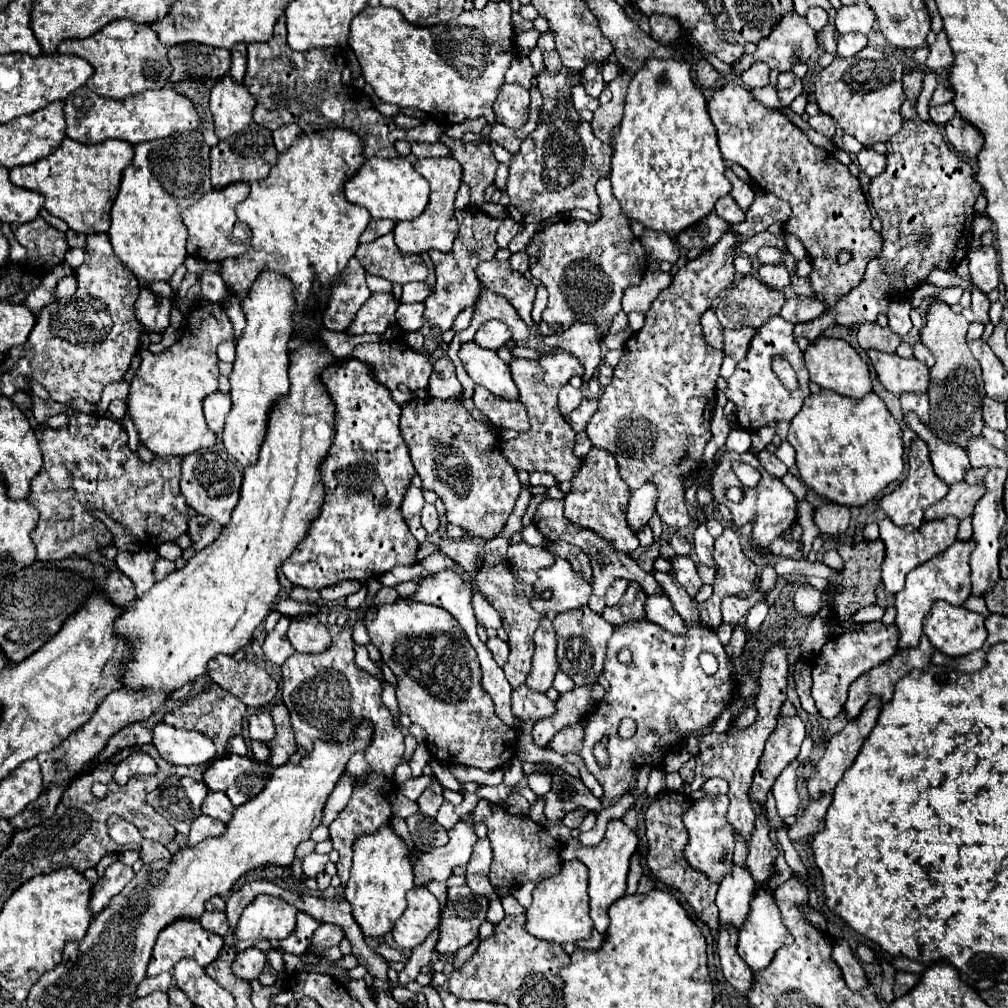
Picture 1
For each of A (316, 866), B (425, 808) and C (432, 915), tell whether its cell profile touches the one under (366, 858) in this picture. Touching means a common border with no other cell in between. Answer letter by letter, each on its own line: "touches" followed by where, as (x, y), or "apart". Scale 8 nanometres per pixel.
A: apart
B: apart
C: touches (404, 910)

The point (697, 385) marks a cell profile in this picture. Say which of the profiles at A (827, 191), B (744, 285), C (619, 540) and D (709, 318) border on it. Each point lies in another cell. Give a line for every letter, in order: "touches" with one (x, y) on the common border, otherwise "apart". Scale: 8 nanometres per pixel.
A: touches (780, 199)
B: touches (720, 295)
C: touches (616, 463)
D: touches (704, 334)

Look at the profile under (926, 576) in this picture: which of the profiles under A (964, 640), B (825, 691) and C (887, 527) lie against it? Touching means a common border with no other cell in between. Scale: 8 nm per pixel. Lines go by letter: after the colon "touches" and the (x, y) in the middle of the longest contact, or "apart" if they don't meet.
A: touches (932, 606)
B: touches (899, 634)
C: touches (923, 563)

